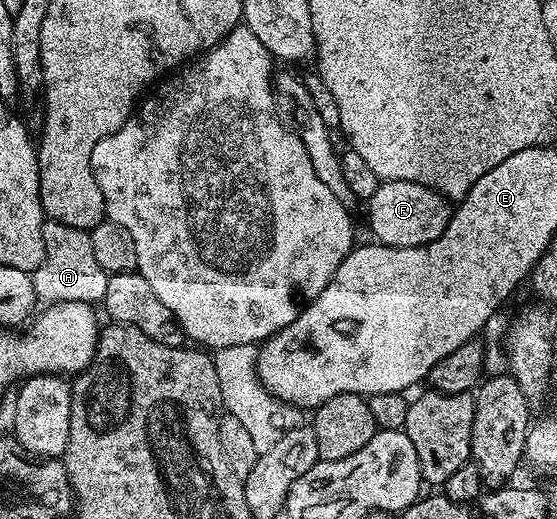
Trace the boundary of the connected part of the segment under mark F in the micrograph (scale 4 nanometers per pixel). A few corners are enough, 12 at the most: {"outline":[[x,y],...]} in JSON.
{"outline":[[410,180],[380,182],[366,201],[377,243],[430,244],[452,219],[449,199]]}

